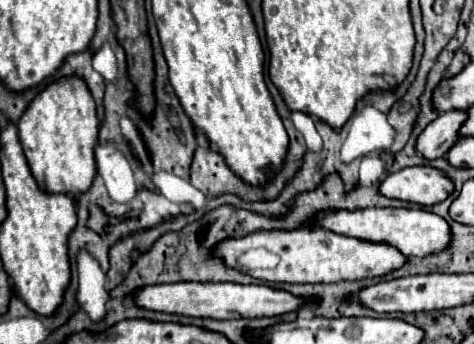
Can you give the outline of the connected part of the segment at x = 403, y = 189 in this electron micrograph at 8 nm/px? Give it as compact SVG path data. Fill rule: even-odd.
M415 166L389 174L379 184L379 194L395 200L433 206L453 192L453 182L435 168Z

